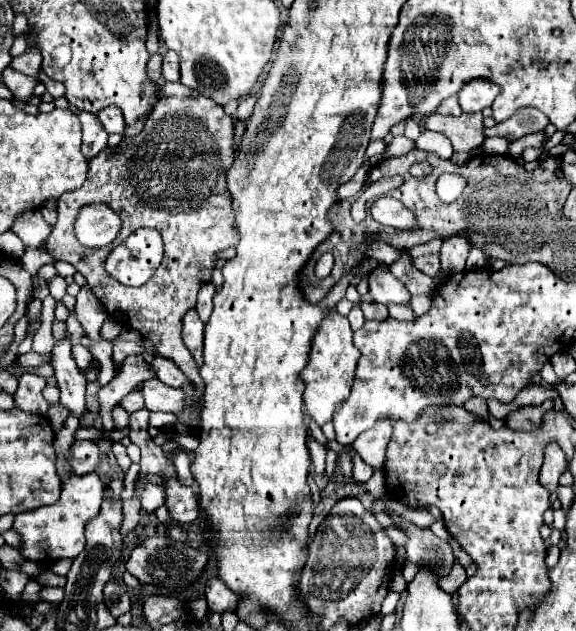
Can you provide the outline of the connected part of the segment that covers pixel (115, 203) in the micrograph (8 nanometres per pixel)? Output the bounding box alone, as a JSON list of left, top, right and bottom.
[45,83,237,399]

